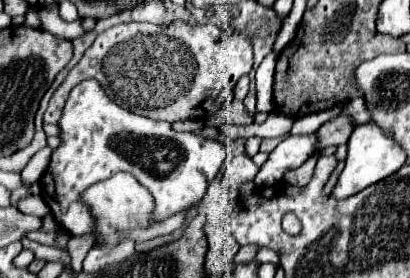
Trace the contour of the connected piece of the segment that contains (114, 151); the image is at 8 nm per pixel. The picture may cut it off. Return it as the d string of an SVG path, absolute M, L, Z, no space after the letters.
M85 80L71 90L59 126L63 144L53 150L51 164L41 180L45 190L41 198L71 236L85 236L95 230L97 220L89 206L81 202L81 192L91 184L107 180L117 172L133 174L153 194L153 220L163 222L177 212L195 208L225 160L221 142L191 132L175 132L169 122L133 114L109 100L97 80Z

